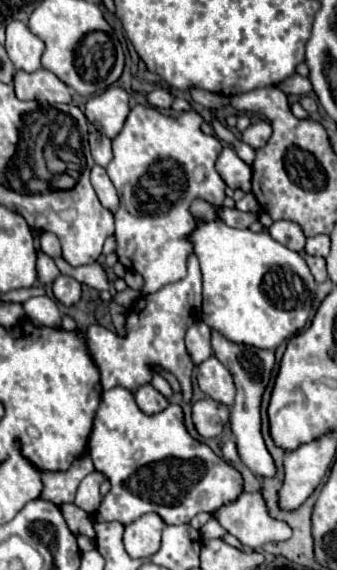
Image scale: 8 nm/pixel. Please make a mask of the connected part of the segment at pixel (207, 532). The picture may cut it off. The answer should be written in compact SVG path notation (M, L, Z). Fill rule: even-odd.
M209 520L209 522L207 522L199 532L201 532L203 540L211 540L211 538L221 538L227 530L223 530L223 528L219 526L217 520Z

